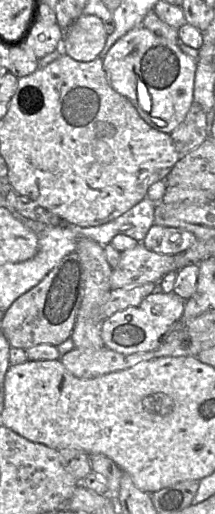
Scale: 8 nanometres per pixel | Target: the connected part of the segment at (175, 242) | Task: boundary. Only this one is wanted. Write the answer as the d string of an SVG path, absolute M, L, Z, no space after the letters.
M153 224L141 243L150 251L173 255L186 251L197 241L195 235L185 229Z

